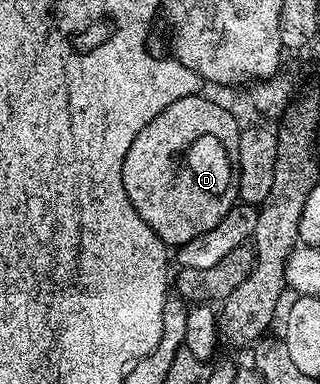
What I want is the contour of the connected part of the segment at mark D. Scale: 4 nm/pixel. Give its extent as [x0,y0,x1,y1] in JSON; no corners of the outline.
[122,94,240,246]

